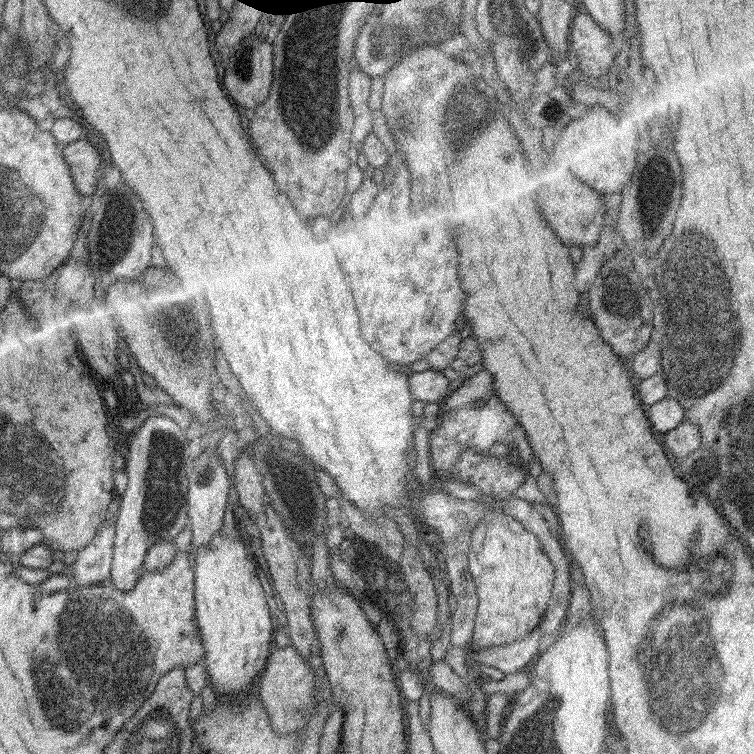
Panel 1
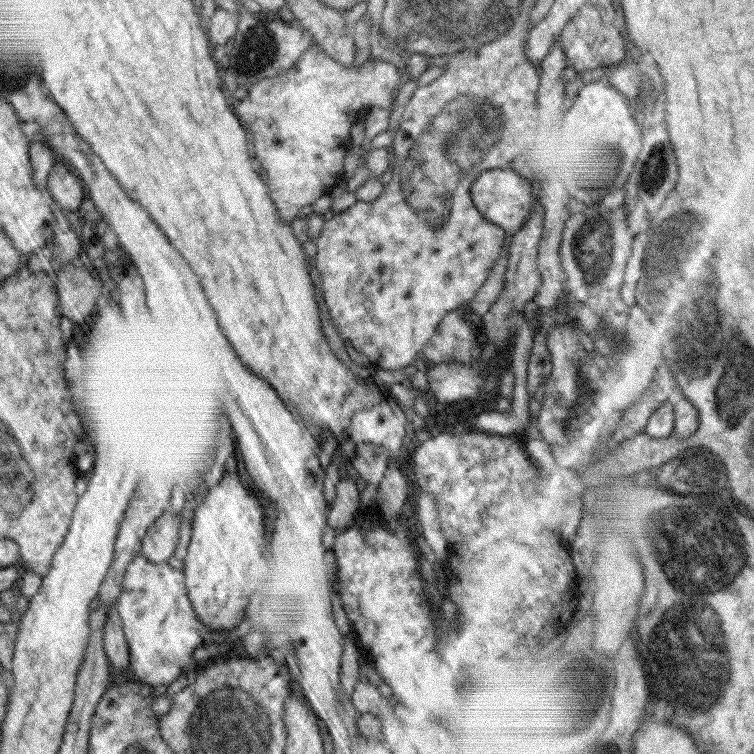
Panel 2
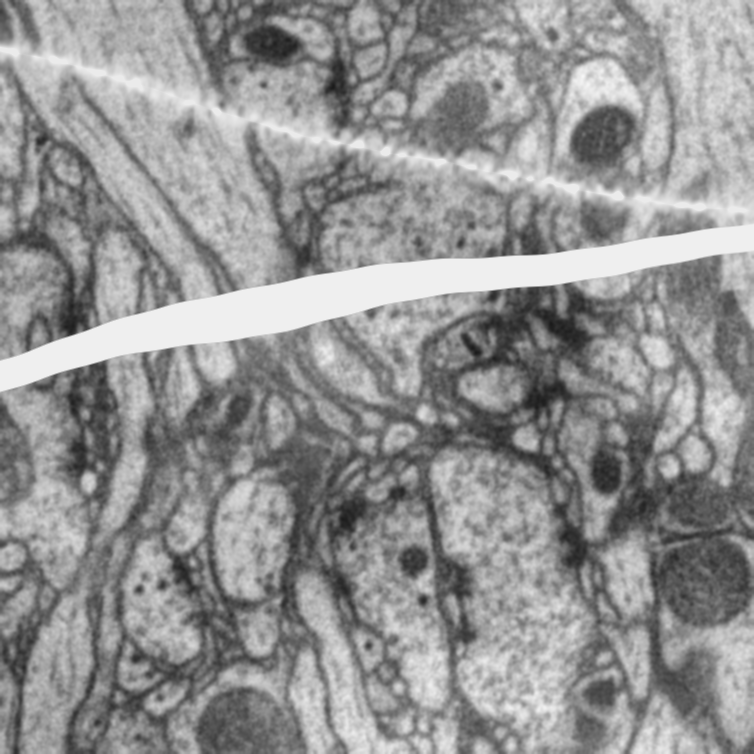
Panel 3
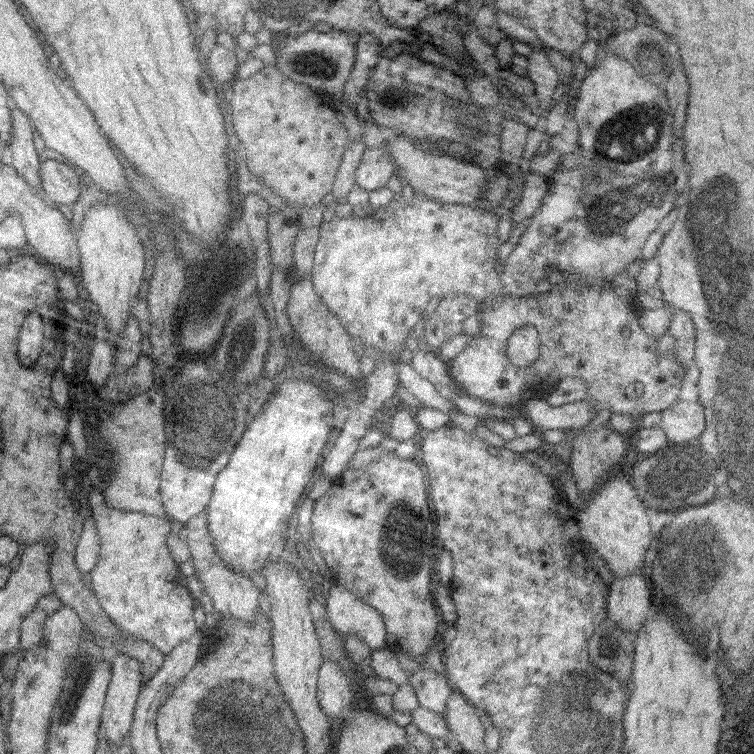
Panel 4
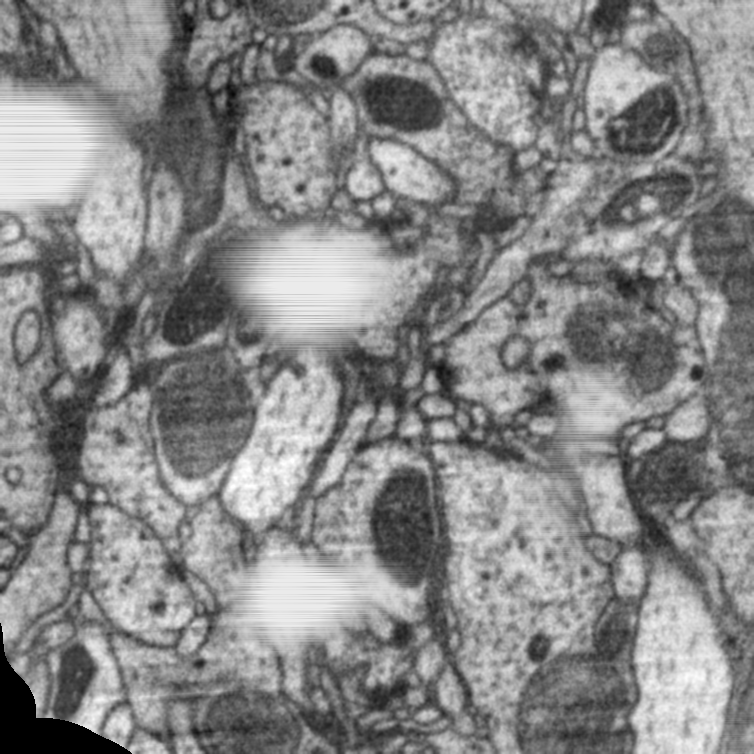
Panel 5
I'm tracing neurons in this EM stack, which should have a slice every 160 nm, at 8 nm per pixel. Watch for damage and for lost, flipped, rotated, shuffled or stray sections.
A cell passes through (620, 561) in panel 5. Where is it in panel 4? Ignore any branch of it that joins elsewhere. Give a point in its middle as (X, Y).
(629, 598)

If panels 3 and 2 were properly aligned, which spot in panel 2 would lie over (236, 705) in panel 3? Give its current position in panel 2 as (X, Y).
(223, 699)

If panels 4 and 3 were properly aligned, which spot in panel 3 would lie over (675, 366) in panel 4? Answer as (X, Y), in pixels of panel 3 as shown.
(687, 394)

